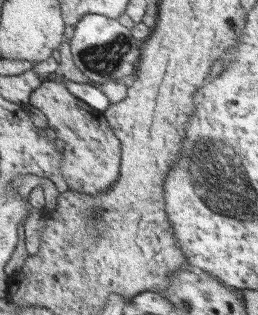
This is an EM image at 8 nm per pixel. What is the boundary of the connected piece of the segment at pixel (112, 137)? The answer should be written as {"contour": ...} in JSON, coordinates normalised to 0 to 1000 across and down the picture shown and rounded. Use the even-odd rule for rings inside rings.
{"contour":[[[233,238],[213,251],[186,248],[132,286],[112,333],[159,346],[186,368],[194,403],[209,403],[202,429],[225,422],[225,444],[248,451],[256,505],[236,540],[279,603],[368,622],[450,587],[469,562],[477,473],[407,356],[364,346],[287,302],[256,270],[256,251]]]}

